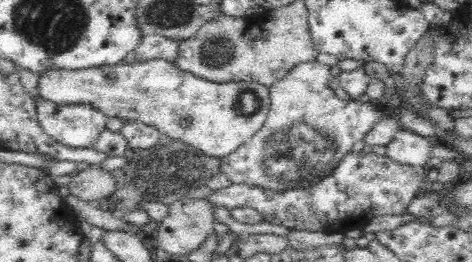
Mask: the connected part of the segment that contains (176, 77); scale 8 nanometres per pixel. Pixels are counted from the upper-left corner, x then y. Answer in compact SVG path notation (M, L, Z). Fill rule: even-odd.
M164 59L125 61L79 71L52 68L38 76L38 87L42 100L68 107L86 104L108 119L149 125L160 133L161 146L172 139L218 159L234 153L261 130L270 100L269 88L262 84L204 80Z

